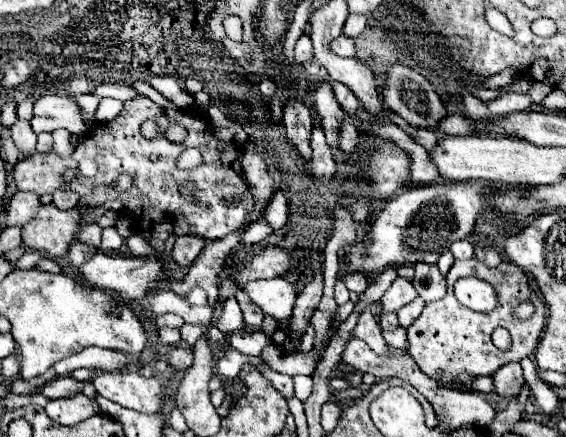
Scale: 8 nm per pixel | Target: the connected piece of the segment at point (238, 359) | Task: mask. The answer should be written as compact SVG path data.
M228 348L220 358L216 358L212 372L214 374L220 374L222 378L236 378L238 372L240 372L240 368L248 362L248 358L250 356L244 356L238 350Z

